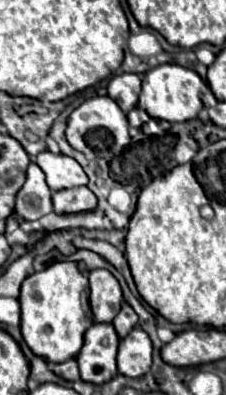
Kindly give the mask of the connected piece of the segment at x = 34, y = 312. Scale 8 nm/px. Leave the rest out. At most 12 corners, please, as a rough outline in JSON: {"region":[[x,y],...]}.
{"region":[[52,262],[20,288],[22,336],[66,362],[92,326],[78,262]]}

